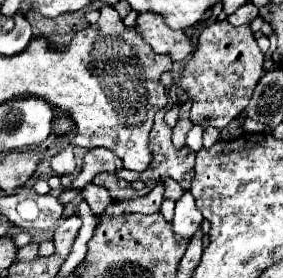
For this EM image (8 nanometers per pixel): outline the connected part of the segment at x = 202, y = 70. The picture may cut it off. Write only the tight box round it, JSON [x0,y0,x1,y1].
[181,22,265,128]

